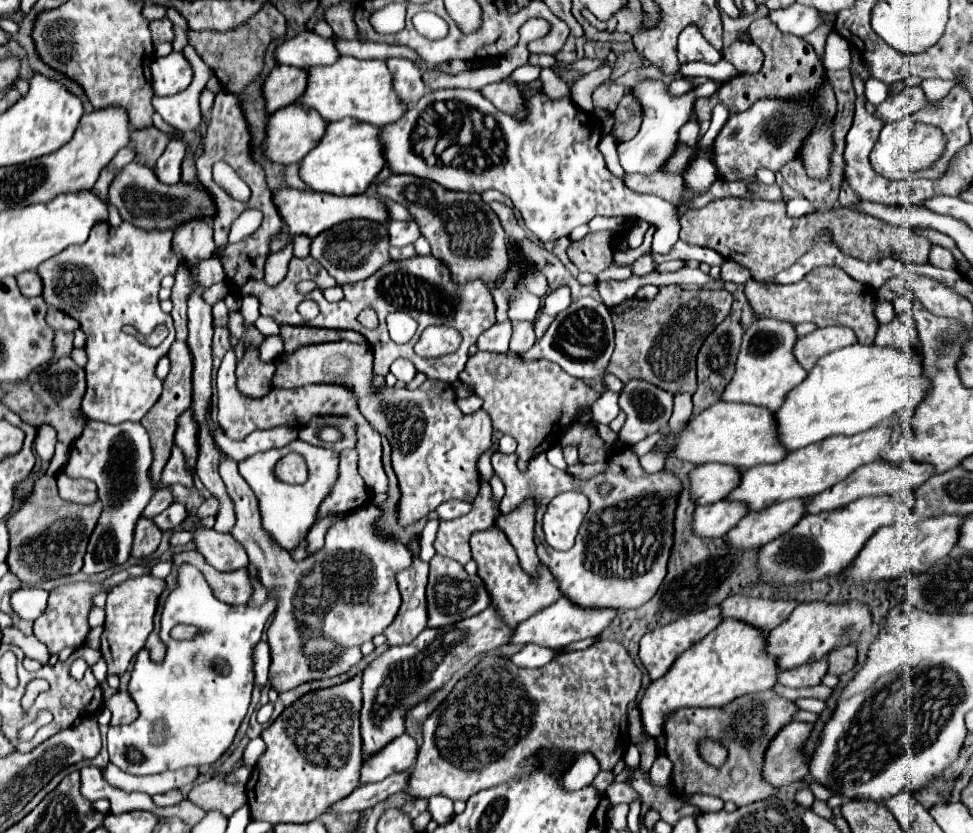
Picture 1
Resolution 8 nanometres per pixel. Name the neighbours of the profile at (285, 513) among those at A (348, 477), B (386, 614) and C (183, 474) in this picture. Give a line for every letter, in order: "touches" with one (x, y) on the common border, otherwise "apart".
A: touches (330, 487)
B: touches (260, 510)
C: apart

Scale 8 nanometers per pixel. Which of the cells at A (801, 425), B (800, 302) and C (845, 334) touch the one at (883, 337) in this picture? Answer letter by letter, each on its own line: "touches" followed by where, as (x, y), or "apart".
A: touches (895, 348)
B: touches (875, 334)
C: apart

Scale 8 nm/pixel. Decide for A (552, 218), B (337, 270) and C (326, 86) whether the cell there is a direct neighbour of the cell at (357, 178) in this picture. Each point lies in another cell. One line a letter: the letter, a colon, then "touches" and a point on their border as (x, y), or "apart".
A: touches (380, 146)
B: apart
C: touches (355, 119)

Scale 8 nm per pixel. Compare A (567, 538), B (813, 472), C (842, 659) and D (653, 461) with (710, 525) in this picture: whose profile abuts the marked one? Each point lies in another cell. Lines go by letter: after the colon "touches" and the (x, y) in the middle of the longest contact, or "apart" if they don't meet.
A: apart
B: touches (737, 502)
C: apart
D: apart

